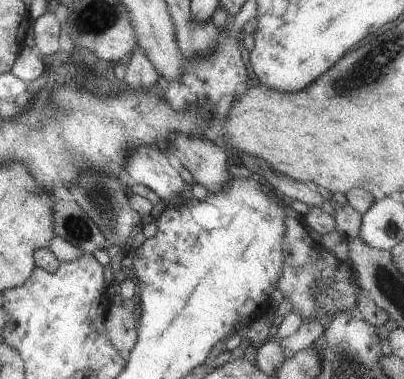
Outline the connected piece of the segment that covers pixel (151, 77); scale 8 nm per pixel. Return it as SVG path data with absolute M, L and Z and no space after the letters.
M135 49L135 52L128 56L126 60L126 75L124 81L127 86L137 88L154 87L159 80L157 69L149 60L149 57L141 50Z

